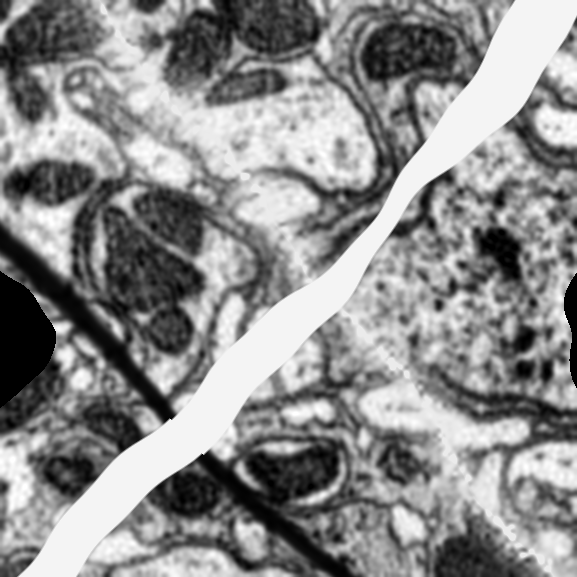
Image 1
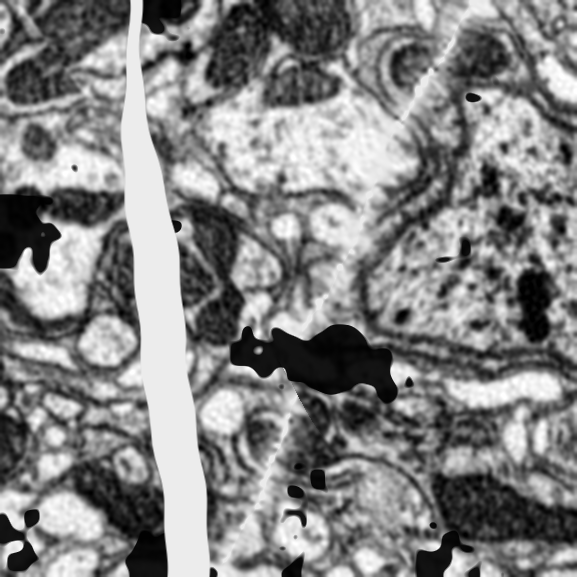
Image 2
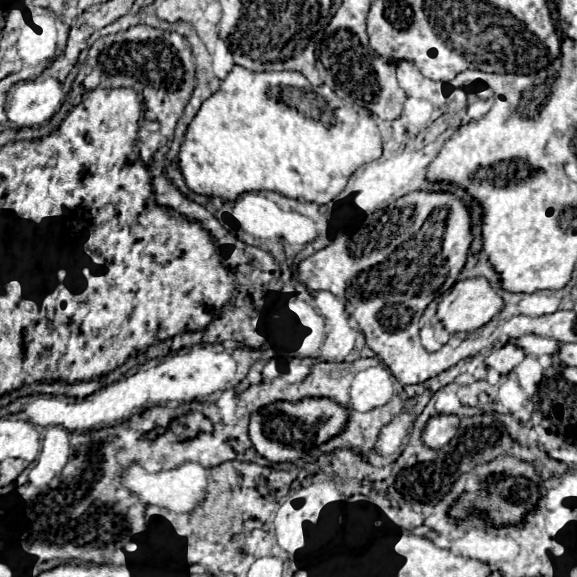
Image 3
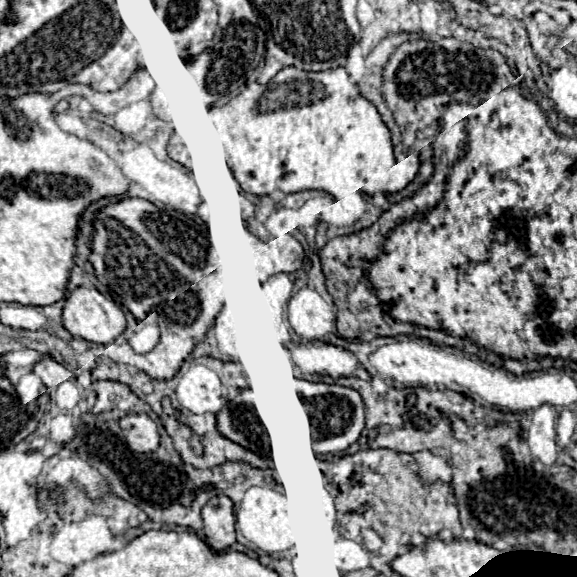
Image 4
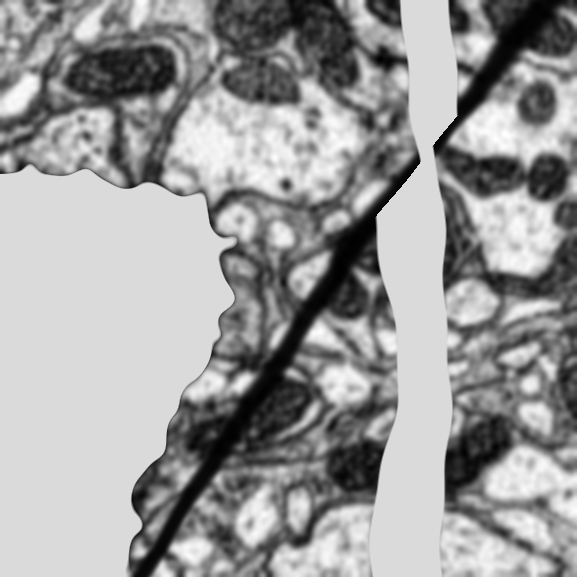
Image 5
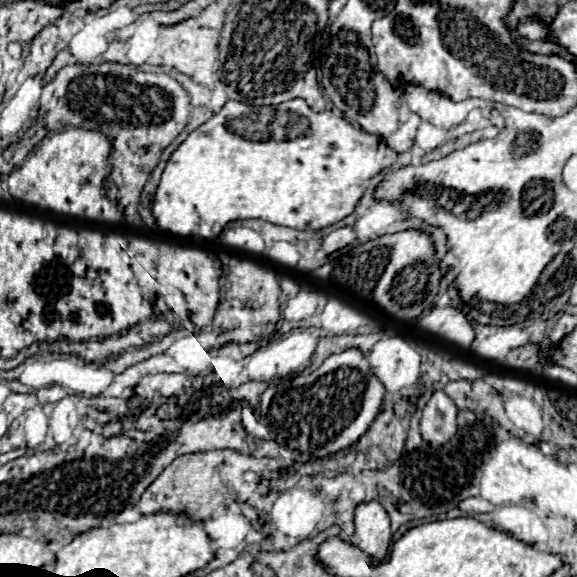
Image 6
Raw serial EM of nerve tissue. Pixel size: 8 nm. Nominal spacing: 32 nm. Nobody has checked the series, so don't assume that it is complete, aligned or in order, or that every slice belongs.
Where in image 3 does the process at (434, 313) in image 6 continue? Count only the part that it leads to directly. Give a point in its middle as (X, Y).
(469, 305)

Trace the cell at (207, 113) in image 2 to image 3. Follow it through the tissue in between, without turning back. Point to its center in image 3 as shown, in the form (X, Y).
(277, 133)

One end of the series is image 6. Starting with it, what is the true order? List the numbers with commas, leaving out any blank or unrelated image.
6, 5, 2, 4, 1, 3

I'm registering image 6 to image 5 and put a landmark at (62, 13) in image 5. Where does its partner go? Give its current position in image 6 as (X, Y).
(63, 20)

